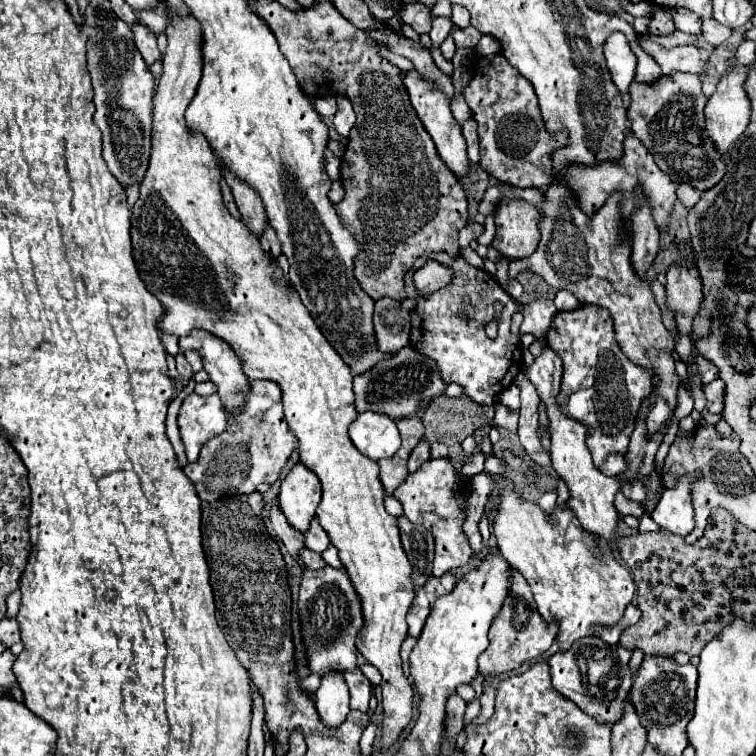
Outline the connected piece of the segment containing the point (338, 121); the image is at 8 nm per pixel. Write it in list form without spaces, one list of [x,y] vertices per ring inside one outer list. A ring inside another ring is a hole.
[[[337,94],[335,98],[337,98],[337,114],[335,114],[333,124],[335,124],[335,130],[339,132],[339,136],[347,138],[353,124],[355,124],[355,112],[353,112],[353,106],[351,106],[347,96]]]

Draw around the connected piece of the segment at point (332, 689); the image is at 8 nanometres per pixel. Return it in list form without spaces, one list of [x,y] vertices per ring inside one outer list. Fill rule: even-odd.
[[[337,674],[323,676],[321,686],[315,692],[315,706],[325,726],[337,728],[345,722],[345,716],[349,714],[349,690],[345,688],[345,680]]]

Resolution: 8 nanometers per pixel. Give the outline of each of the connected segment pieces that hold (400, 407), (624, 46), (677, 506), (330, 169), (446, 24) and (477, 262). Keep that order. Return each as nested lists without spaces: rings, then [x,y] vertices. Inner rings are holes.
[[[413,346],[401,348],[397,354],[377,362],[371,370],[357,374],[353,380],[357,412],[373,410],[387,414],[393,420],[415,416],[417,410],[421,410],[421,404],[429,406],[433,400],[445,396],[445,388],[447,382],[441,378],[437,362],[427,356],[421,356],[421,352],[417,352]]]
[[[621,32],[611,34],[603,44],[603,54],[607,58],[607,68],[611,72],[615,86],[627,98],[627,88],[635,78],[637,56],[633,54],[625,34],[621,34]]]
[[[689,480],[677,482],[675,488],[665,488],[655,510],[653,522],[671,534],[687,536],[693,530],[693,506],[689,500]]]
[[[327,146],[325,148],[325,166],[327,166],[327,174],[331,180],[339,180],[339,158],[333,154],[333,150]]]
[[[435,18],[435,20],[433,20],[433,28],[431,28],[431,32],[429,32],[431,42],[433,42],[433,48],[439,48],[439,46],[443,44],[443,40],[449,36],[451,28],[453,28],[451,18]]]
[[[470,246],[461,249],[460,253],[463,254],[465,260],[472,266],[480,269],[484,268],[484,259],[480,257]]]

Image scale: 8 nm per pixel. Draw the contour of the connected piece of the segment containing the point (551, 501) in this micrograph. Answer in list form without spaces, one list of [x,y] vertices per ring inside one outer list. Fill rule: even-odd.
[[[555,490],[545,492],[545,494],[537,500],[537,504],[539,504],[541,508],[545,508],[545,512],[553,512],[553,508],[555,508],[555,504],[557,504],[557,492],[555,492]]]

